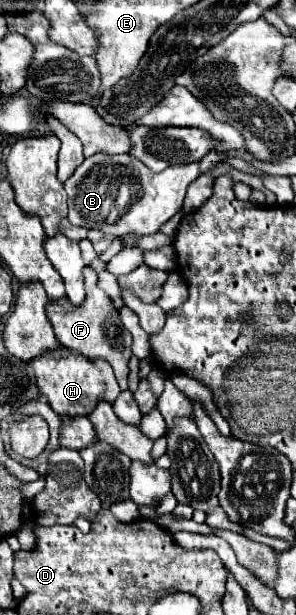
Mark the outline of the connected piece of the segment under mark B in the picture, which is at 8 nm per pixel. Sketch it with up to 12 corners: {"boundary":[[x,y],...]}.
{"boundary":[[95,153],[65,181],[69,223],[153,235],[199,161],[153,173]]}

